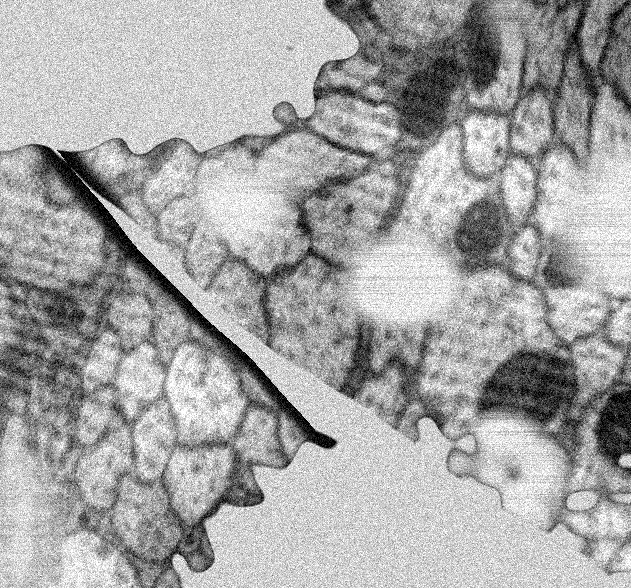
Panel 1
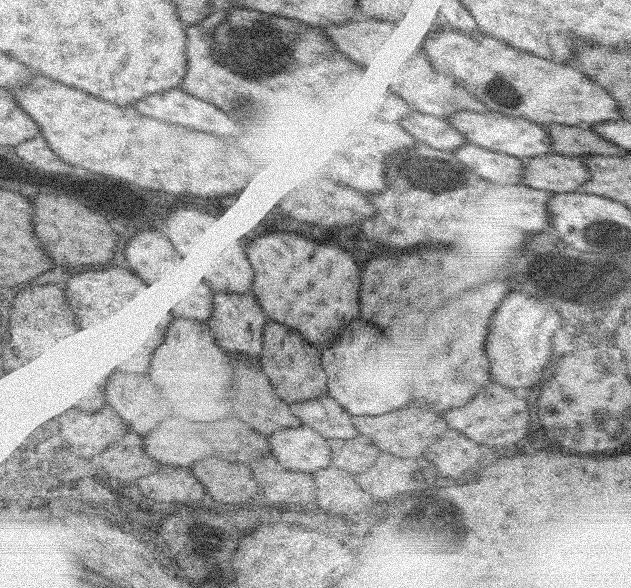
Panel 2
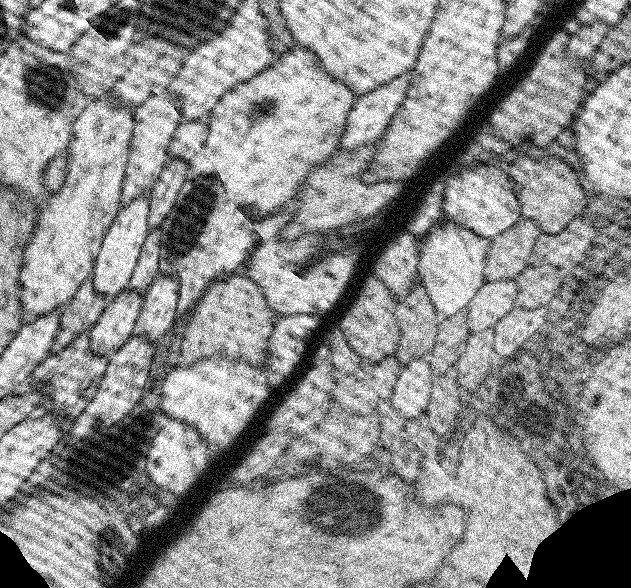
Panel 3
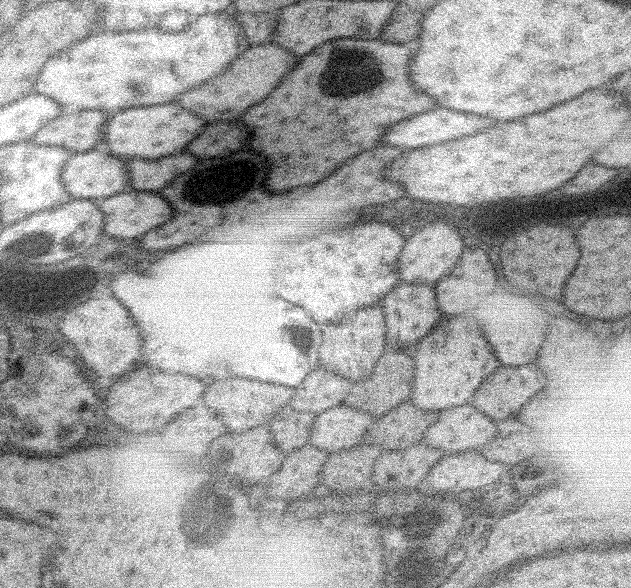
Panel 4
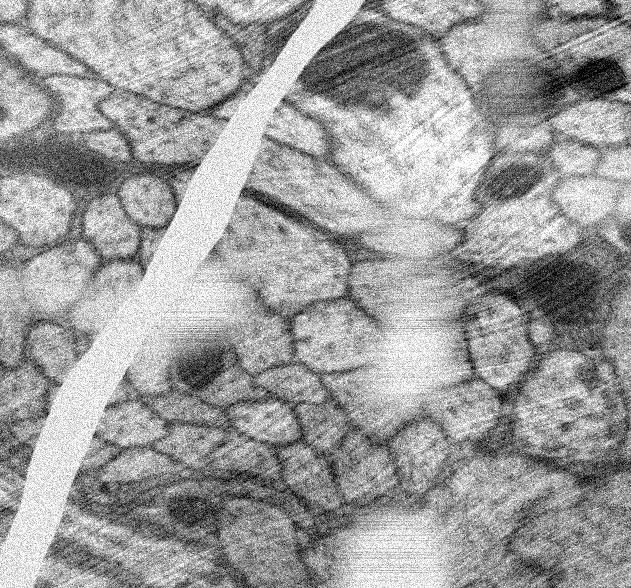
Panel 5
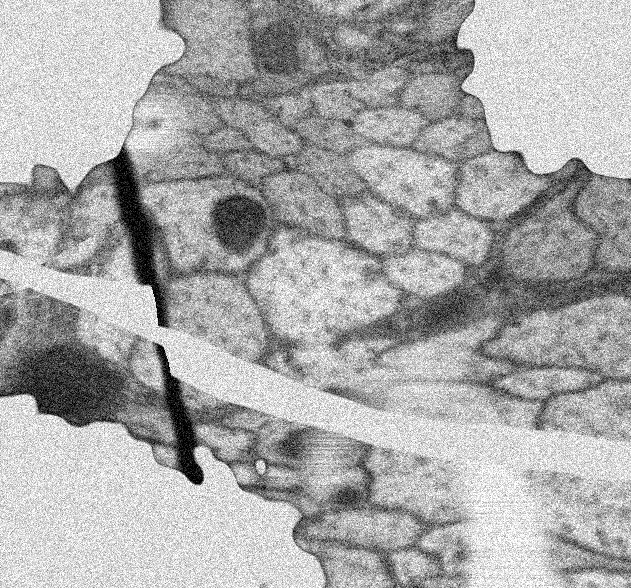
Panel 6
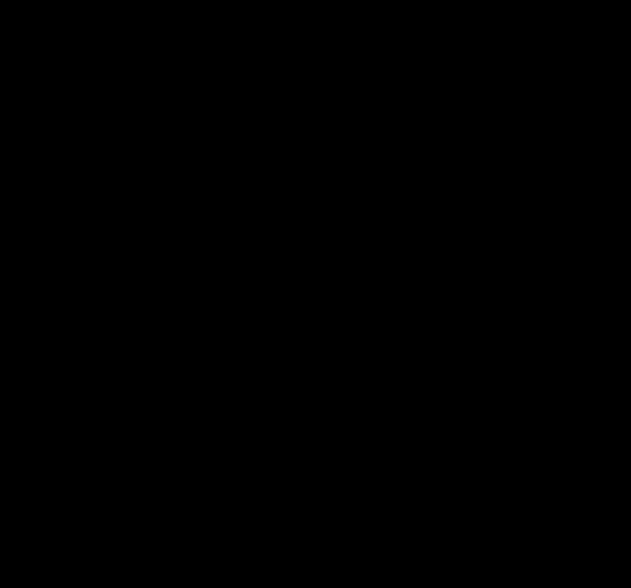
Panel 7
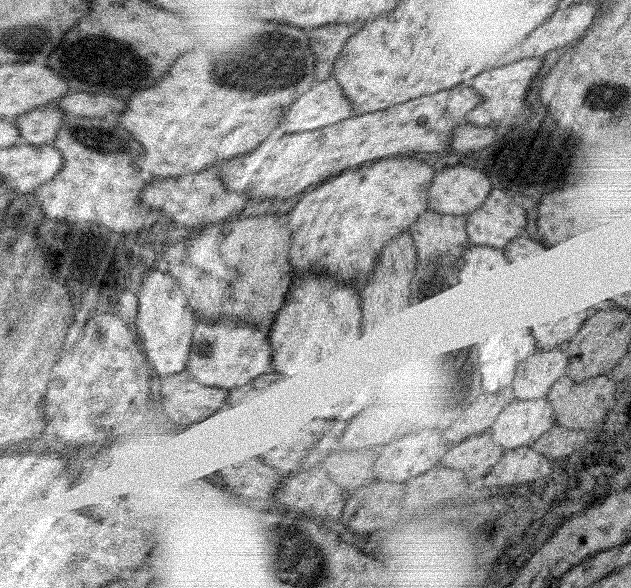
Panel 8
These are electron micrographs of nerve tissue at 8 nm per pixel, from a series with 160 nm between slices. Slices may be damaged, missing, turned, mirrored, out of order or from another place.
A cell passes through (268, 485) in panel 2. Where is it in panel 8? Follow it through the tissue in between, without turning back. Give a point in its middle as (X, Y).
(434, 486)

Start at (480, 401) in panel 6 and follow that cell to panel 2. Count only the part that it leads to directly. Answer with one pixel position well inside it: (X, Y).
(277, 79)

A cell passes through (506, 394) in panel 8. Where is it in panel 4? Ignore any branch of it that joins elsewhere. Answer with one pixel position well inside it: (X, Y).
(404, 427)

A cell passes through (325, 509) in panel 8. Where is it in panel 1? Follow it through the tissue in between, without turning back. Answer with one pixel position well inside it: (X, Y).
(176, 174)

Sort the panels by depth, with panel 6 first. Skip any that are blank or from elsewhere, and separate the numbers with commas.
6, 3, 4, 2, 1, 5, 8

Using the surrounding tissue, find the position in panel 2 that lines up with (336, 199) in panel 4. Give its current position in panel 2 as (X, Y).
(307, 207)

